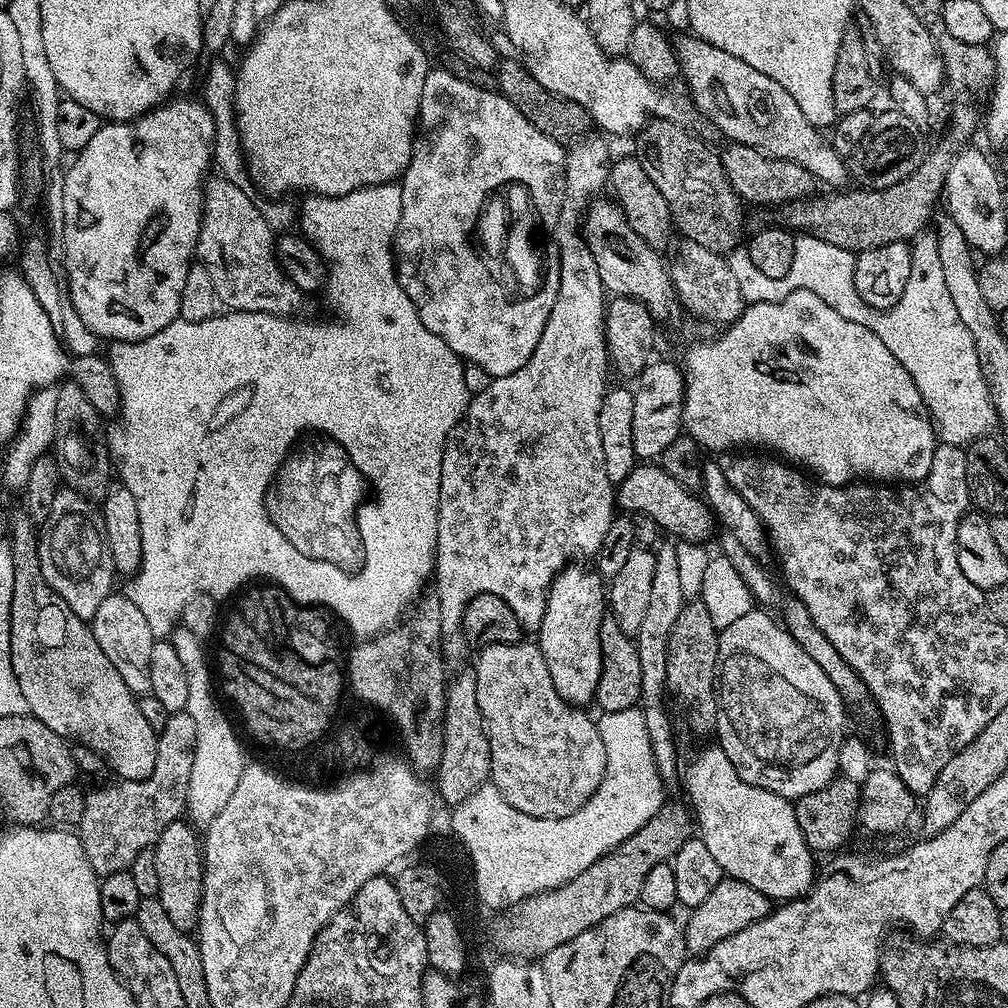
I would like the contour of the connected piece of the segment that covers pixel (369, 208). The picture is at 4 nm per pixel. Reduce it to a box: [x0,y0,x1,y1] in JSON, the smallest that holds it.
[106,182,470,826]

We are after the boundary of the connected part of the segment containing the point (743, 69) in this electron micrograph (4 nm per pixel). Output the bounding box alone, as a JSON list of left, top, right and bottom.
[674,35,850,190]

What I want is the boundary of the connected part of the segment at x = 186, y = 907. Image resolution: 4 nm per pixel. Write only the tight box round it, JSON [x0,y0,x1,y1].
[154,819,204,933]

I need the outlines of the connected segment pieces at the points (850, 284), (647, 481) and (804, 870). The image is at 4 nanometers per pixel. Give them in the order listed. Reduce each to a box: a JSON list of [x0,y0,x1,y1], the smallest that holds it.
[[726,234,997,446],[616,462,718,542],[682,746,818,902]]

